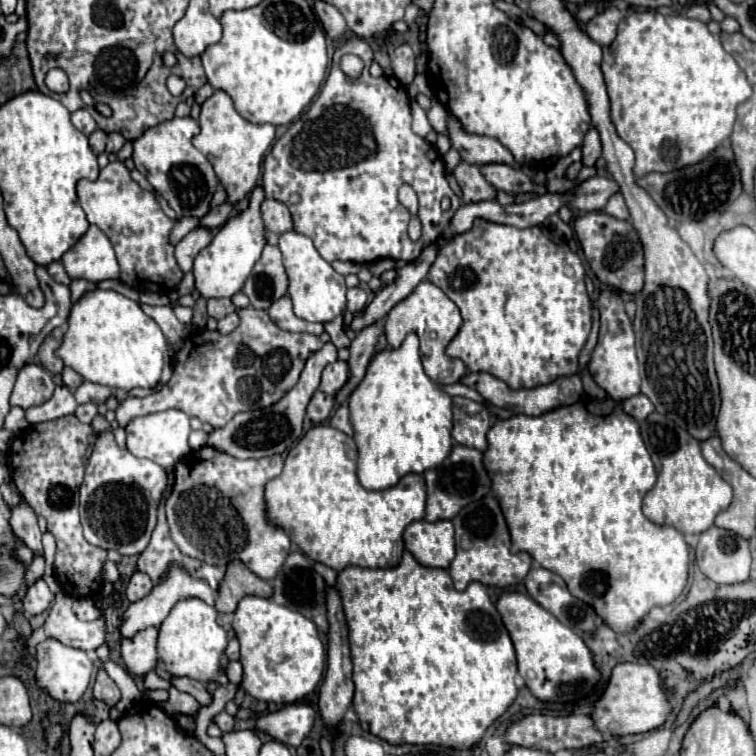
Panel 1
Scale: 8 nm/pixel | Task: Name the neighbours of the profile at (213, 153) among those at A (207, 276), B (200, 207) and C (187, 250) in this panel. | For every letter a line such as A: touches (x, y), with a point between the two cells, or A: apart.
A: touches (223, 224)
B: touches (204, 154)
C: touches (206, 227)

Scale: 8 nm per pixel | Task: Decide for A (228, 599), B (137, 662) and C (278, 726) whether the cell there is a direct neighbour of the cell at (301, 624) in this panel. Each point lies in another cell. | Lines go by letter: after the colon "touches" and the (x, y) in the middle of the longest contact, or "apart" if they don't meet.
A: touches (250, 595)
B: apart
C: touches (291, 703)

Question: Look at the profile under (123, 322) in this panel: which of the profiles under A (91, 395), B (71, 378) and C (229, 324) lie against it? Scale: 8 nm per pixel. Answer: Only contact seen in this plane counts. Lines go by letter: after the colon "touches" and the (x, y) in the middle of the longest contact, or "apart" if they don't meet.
A: touches (101, 384)
B: touches (75, 371)
C: apart

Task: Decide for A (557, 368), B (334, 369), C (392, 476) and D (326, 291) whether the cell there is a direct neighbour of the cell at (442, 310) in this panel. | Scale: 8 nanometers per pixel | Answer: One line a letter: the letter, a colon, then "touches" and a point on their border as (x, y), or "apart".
A: touches (458, 328)
B: apart
C: touches (419, 354)
D: apart

